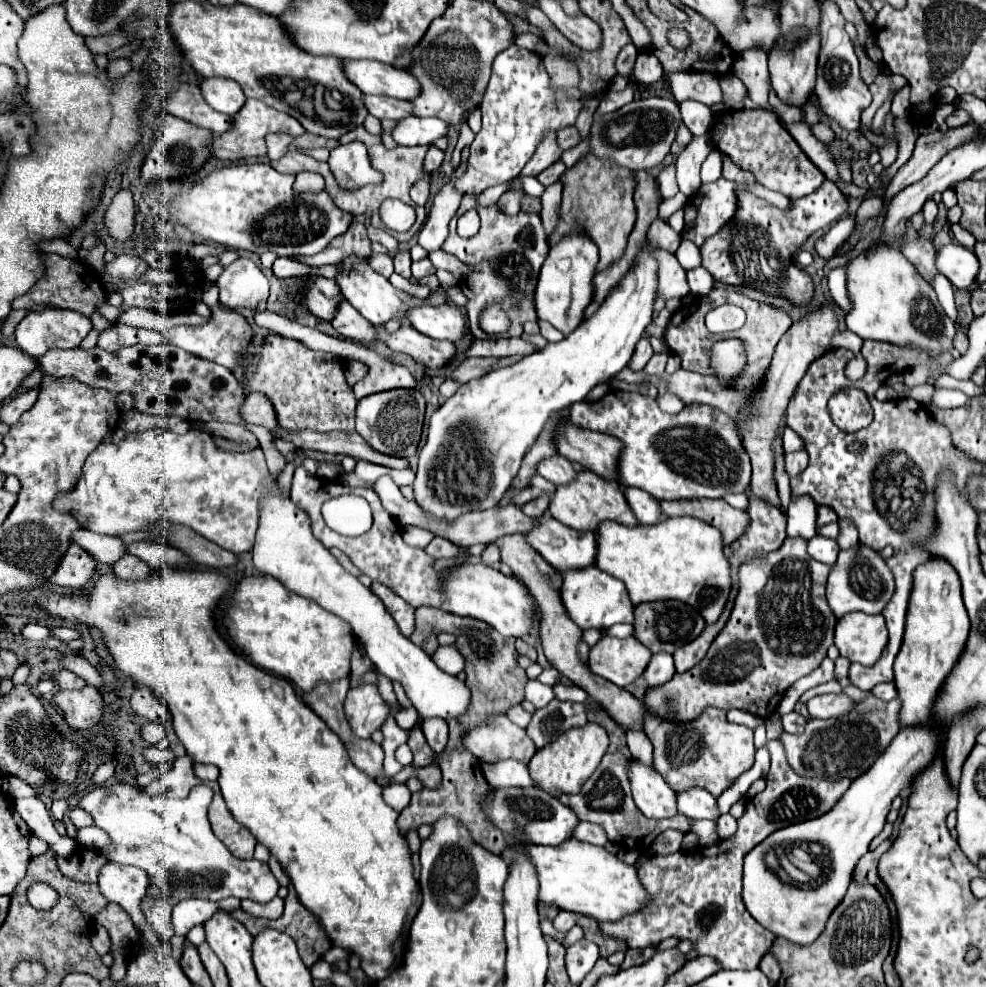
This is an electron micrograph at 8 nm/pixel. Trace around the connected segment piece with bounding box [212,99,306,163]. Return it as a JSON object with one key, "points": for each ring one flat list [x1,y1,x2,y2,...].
{"points":[[248,99,244,103,244,107,238,111,238,115,234,117,234,129,230,129,222,135,214,135,212,151,218,159,230,161,230,163,236,163,240,159,248,159,248,157,260,159,260,157,266,157,266,143,264,143,266,133,288,133,292,137,300,137,306,133,306,129,294,117,280,113,258,99]]}

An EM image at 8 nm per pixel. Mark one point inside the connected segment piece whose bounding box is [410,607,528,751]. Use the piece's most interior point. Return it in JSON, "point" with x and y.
{"point":[496,680]}

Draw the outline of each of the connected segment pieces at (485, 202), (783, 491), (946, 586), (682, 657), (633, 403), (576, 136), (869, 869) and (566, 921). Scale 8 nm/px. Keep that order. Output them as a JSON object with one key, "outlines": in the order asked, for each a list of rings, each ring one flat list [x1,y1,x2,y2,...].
{"outlines":[[[502,183,502,185,496,185,496,187,490,187,486,191,482,191,480,195,476,195,476,201,480,207,488,207,492,203,496,203,500,199,500,195,508,189,508,183]],[[784,453,778,455,778,459,776,459,776,483,778,483,780,501,782,501,782,507,784,507,784,513,786,513,792,491,790,491,790,477,786,473,786,467,784,467]],[[932,555,928,563,922,563,914,571,914,587,904,627,904,643,894,663,894,681,898,687,898,697,902,701,902,727,924,725,930,721,938,689,964,651,968,631,970,619,962,603,960,577,950,563,944,563,944,559]],[[726,615,720,617,720,621,718,621,720,625,718,625,718,623,716,623,716,625,708,625,698,639,694,639,692,643,688,643,686,647,676,649,676,653,674,653,674,663,676,663,676,671,678,671,678,673,688,671,690,667,694,667,694,665,706,655,710,643,712,643,712,641,716,639,716,635,722,631,724,619,726,619]],[[610,391,596,403,574,403,570,409,570,421,576,427,584,427,598,433,608,433,618,437,626,449,620,455,620,481,630,487,644,489,652,497,660,501,678,501,678,499,722,499,728,493,744,493,750,485,750,457,744,449,742,437,734,425,734,421,722,413,720,409,688,403,680,413,670,415,660,411,658,403,652,397,628,391]],[[576,127,560,129,560,131,556,133,556,137,558,137,558,145,560,145,562,149,572,149,572,147,576,147,576,145,580,143,580,139,582,139]],[[886,839,878,845,878,849,866,853,860,861,858,861,858,867,856,867,856,881,858,883,872,883,878,887,878,891,882,891,882,895,888,895,888,889,884,887,884,881,878,877,878,861,882,857,882,853,886,853,890,849,892,841]],[[560,911,554,919,552,919,552,925,554,925,554,929,556,931,560,931,560,933,566,933,566,931,570,931,574,925,576,925,576,916,578,913,573,913,570,911]]]}

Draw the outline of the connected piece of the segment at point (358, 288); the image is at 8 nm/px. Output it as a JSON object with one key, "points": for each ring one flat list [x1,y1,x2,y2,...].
{"points":[[356,255,346,257,342,265,344,265,344,271,342,271,342,275,336,279,338,285,340,285,340,289,342,289,342,295,344,295,344,299,346,299,362,317,366,317,372,325,384,325,384,323,388,323,390,319,400,319,400,323,408,323,408,311,412,311,412,307,420,307,420,305,424,305,424,303,434,303,434,305,438,305,438,303,446,303,446,301,448,301,446,295,440,293,440,291,430,293,426,299,418,299,418,297,408,295,408,293,404,293,404,291,400,291,400,289,394,289,386,277,374,273,374,271,368,267,368,261,366,261,364,257,356,257]]}

